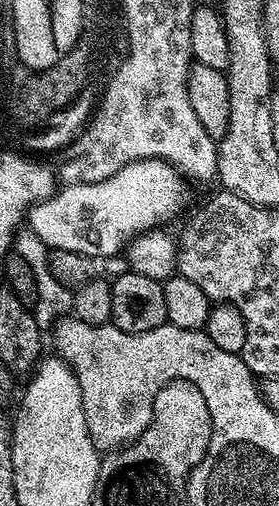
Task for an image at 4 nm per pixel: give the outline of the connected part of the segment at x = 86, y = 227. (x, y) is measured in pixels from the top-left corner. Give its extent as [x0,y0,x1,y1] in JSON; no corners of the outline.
[28,159,187,257]

